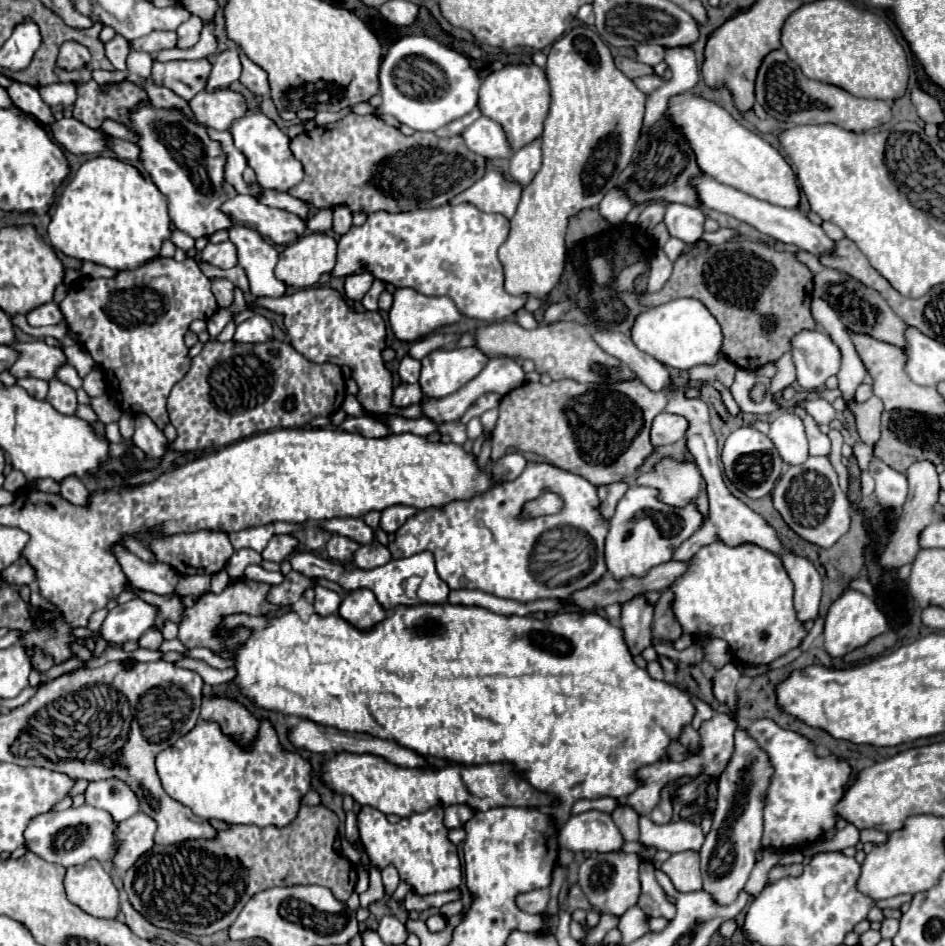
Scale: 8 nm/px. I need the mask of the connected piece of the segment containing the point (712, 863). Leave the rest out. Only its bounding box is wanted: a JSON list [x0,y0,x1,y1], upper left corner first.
[701,728,771,906]

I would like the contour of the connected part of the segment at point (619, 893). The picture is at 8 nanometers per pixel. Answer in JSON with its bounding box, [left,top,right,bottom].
[579,850,639,916]

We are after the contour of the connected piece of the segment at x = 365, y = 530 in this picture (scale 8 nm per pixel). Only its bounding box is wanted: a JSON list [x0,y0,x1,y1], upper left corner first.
[319,518,375,544]

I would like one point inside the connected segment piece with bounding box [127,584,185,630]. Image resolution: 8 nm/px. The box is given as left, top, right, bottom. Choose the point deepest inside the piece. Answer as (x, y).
(171, 608)

